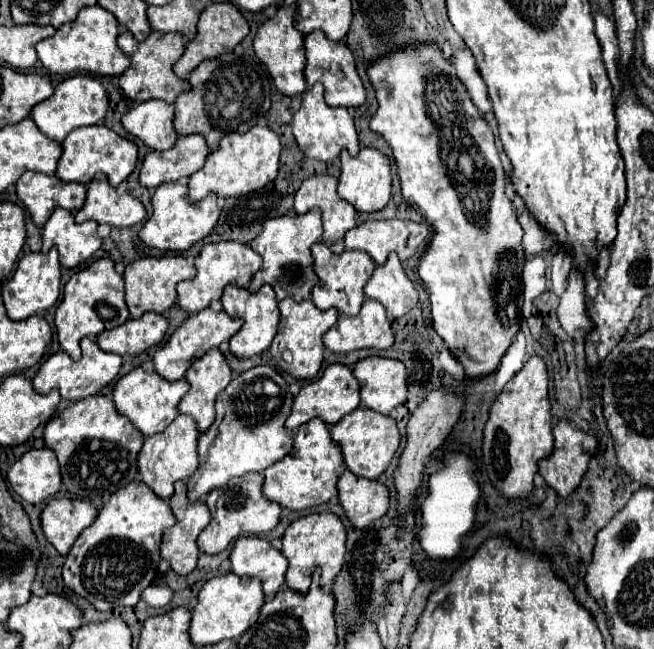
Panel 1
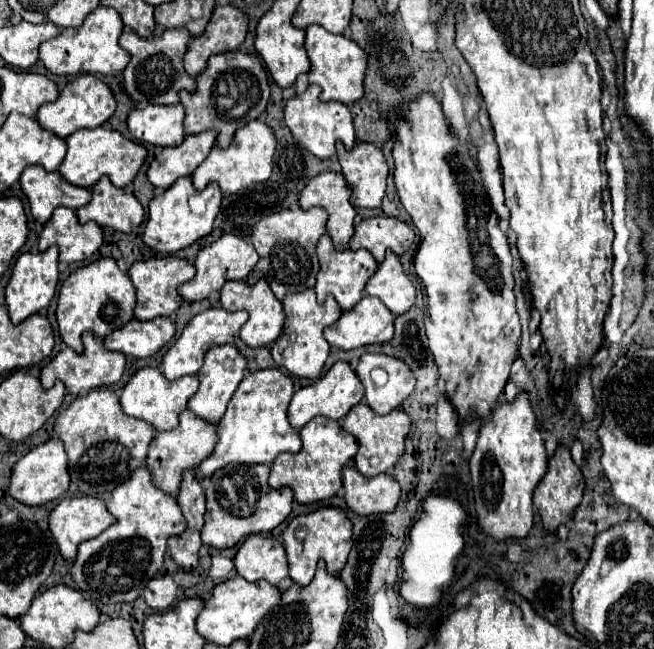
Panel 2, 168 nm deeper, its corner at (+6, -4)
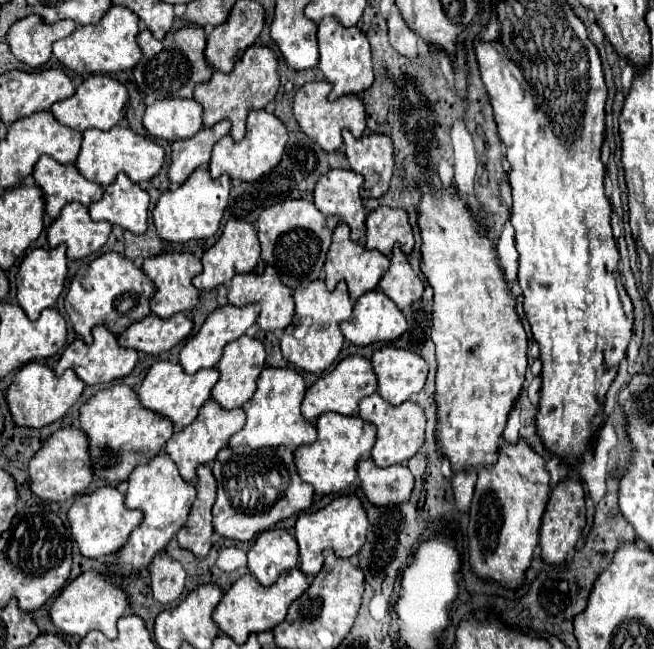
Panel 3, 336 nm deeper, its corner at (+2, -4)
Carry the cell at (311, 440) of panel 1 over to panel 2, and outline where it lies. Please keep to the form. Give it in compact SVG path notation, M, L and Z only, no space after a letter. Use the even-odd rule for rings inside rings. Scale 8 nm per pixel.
M313 418L299 434L303 448L297 454L281 454L273 460L269 486L273 490L291 488L299 504L333 498L341 488L341 468L357 454L357 440L351 434L347 436L339 422L329 422L327 418Z

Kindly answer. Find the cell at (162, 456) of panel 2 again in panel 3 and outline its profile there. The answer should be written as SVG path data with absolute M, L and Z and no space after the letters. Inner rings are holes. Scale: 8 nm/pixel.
M209 400L203 408L201 414L189 424L183 426L179 430L175 430L175 434L169 438L169 442L165 444L165 454L169 458L173 458L173 462L177 464L181 476L187 482L193 482L197 478L197 466L199 464L207 464L213 462L217 458L217 452L229 444L229 438L241 430L245 424L245 412L243 408L235 408L235 410L221 410L221 406L217 406L215 400Z

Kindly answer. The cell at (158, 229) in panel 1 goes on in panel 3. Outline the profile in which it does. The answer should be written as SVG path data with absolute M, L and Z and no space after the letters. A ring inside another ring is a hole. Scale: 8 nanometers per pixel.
M197 168L185 180L185 184L181 184L175 190L167 190L159 198L159 202L153 210L153 222L155 222L159 238L163 238L167 242L189 242L189 240L213 236L223 218L229 190L231 190L231 178L227 174L213 180L207 168Z

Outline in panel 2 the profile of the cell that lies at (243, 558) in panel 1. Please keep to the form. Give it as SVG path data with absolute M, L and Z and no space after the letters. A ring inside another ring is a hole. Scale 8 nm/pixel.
M249 536L237 550L233 564L235 572L249 582L267 580L271 586L277 586L287 578L287 556L277 538Z

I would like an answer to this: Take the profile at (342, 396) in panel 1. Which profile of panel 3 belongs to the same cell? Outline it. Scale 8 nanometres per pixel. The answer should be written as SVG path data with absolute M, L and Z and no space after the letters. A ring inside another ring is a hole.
M347 356L343 358L329 374L319 378L305 394L301 404L301 412L307 420L317 420L325 412L337 412L343 416L353 416L357 412L359 400L371 396L377 390L377 376L373 372L373 364L363 356Z

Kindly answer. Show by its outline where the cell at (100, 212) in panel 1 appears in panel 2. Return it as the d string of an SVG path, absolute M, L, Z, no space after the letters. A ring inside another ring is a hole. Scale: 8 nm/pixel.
M103 176L91 188L91 202L79 208L77 216L83 224L93 220L99 226L109 226L113 230L129 234L139 228L145 212L131 192L123 192L121 188L113 186L109 178Z

